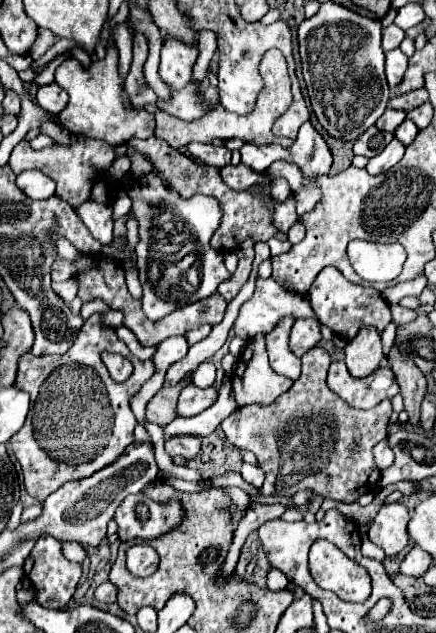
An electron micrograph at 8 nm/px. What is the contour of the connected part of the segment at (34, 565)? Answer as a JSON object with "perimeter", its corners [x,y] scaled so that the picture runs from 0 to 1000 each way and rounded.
{"perimeter":[[[99,844],[99,850],[89,850],[67,875],[67,882],[53,891],[57,910],[71,916],[71,921],[85,930],[83,948],[94,957],[112,962],[138,962],[147,959],[167,943],[177,929],[177,919],[186,913],[186,894],[172,888],[158,888],[144,872],[140,872],[144,856],[135,856],[131,850],[117,850],[108,844]]]}

